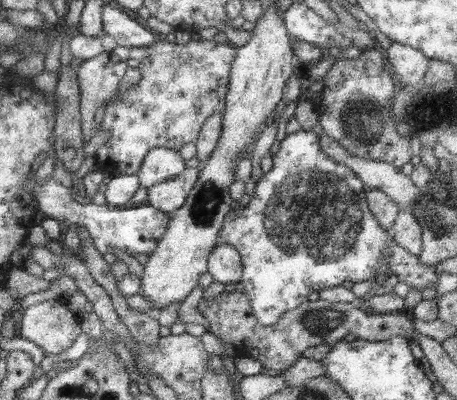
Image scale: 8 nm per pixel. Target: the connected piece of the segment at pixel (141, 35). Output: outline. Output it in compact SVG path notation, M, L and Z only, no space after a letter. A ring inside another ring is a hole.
M106 2L101 12L102 26L105 34L116 39L118 46L132 47L152 46L156 42L156 33L147 30L131 18L122 8Z

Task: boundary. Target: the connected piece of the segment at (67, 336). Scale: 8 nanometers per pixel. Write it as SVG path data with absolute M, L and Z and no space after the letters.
M58 300L30 306L17 316L17 333L38 345L46 356L74 347L82 333L80 318Z

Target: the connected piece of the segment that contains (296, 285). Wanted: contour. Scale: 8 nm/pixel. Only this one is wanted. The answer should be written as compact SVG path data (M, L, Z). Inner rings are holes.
M313 131L287 134L280 142L280 149L273 158L272 170L264 172L256 183L254 197L248 205L229 212L221 228L223 243L234 245L241 253L244 263L244 294L250 302L252 314L262 326L276 324L285 312L298 308L313 291L325 291L341 286L344 281L352 283L370 281L377 276L383 254L389 254L387 270L396 275L398 281L417 291L437 285L435 267L424 264L420 256L408 252L394 239L370 210L365 183L349 165L340 164L323 149L321 141Z

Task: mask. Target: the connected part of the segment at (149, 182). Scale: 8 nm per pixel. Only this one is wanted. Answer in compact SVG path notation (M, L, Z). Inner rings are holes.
M154 148L145 156L137 177L142 188L149 189L155 184L173 179L186 170L186 164L176 149Z

